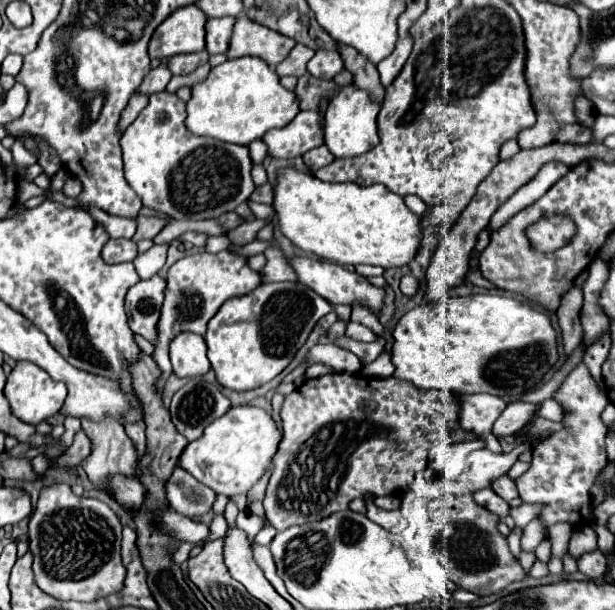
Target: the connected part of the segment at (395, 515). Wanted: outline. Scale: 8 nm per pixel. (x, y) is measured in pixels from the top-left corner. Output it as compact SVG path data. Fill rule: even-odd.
M364 497L368 519L372 519L374 523L382 525L384 529L388 529L388 531L392 531L392 533L400 533L400 531L408 525L406 519L404 519L398 511L386 511L386 509L376 507L376 505L374 505L374 499L376 499L376 497Z

